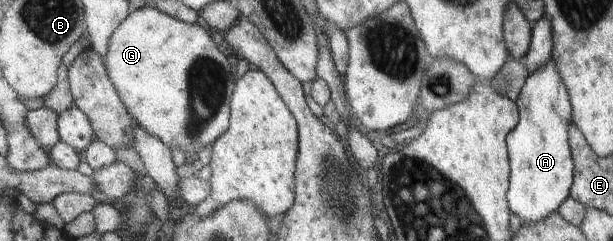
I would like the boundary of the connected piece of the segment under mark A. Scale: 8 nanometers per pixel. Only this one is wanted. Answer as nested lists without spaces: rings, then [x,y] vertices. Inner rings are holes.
[[[542,16],[529,27],[530,48],[524,56],[528,74],[515,100],[518,122],[505,138],[509,162],[506,204],[520,222],[534,224],[556,212],[562,201],[569,196],[574,172],[568,146],[571,108],[566,88],[551,58],[550,24],[546,16]]]

